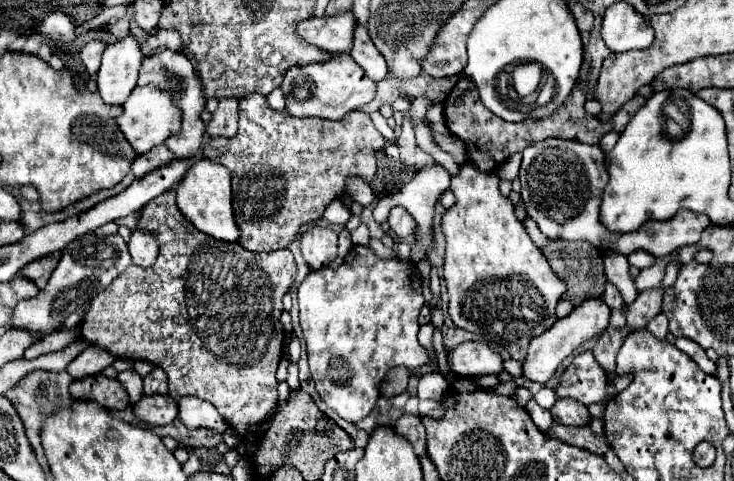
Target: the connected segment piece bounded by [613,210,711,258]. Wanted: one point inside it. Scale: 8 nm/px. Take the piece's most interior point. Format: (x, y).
(658, 238)

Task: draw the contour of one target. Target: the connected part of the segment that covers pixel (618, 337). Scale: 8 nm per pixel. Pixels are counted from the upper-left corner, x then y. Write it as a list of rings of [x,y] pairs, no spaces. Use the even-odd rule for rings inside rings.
[[[607,328],[599,336],[599,340],[597,340],[595,348],[593,348],[593,354],[595,354],[597,362],[601,364],[601,368],[605,372],[609,372],[609,374],[615,372],[615,356],[617,356],[617,352],[619,352],[619,348],[621,348],[627,334],[629,332],[625,332],[625,328],[619,328],[619,330]]]

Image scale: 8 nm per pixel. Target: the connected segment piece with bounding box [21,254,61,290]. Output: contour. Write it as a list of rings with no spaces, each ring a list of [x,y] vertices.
[[[49,254],[49,256],[41,258],[41,260],[33,260],[31,264],[27,264],[27,266],[21,270],[21,274],[23,274],[25,278],[41,284],[41,286],[37,286],[37,288],[43,290],[45,284],[47,284],[47,280],[49,280],[49,276],[51,276],[51,272],[53,272],[53,270],[57,268],[57,264],[59,264],[59,256],[61,256],[61,254]]]

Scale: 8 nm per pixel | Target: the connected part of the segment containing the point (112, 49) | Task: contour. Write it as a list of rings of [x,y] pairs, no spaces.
[[[129,32],[123,40],[109,44],[99,68],[99,94],[107,104],[123,104],[137,84],[139,66],[145,60],[141,42]]]

